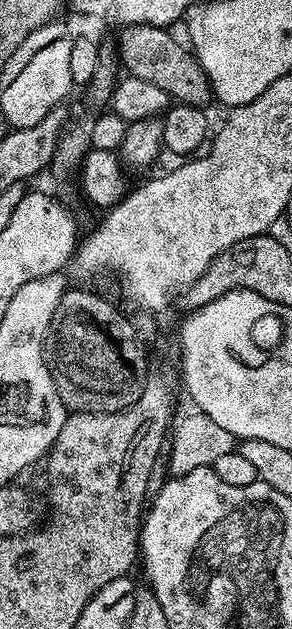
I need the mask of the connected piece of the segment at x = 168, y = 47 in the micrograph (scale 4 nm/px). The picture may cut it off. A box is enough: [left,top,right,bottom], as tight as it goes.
[115,25,214,107]

